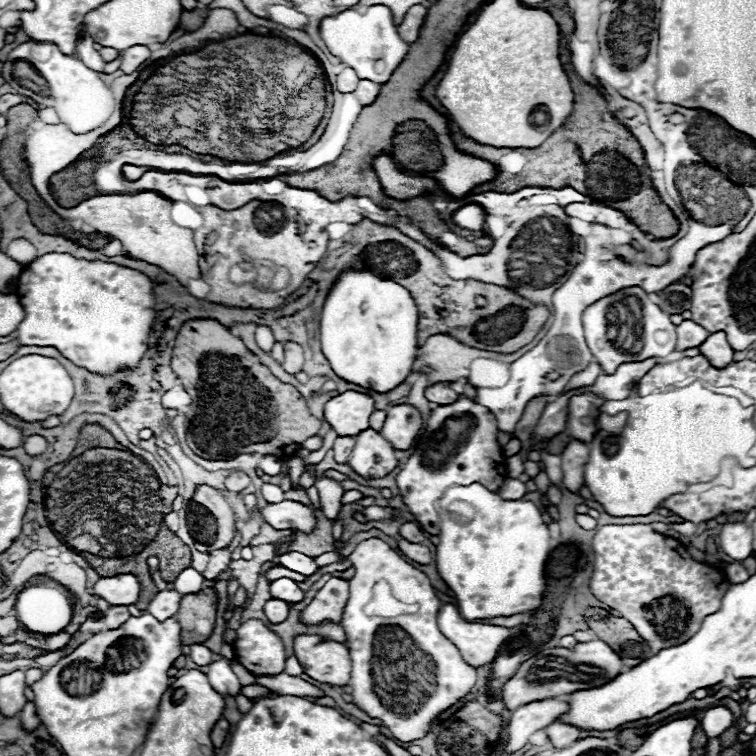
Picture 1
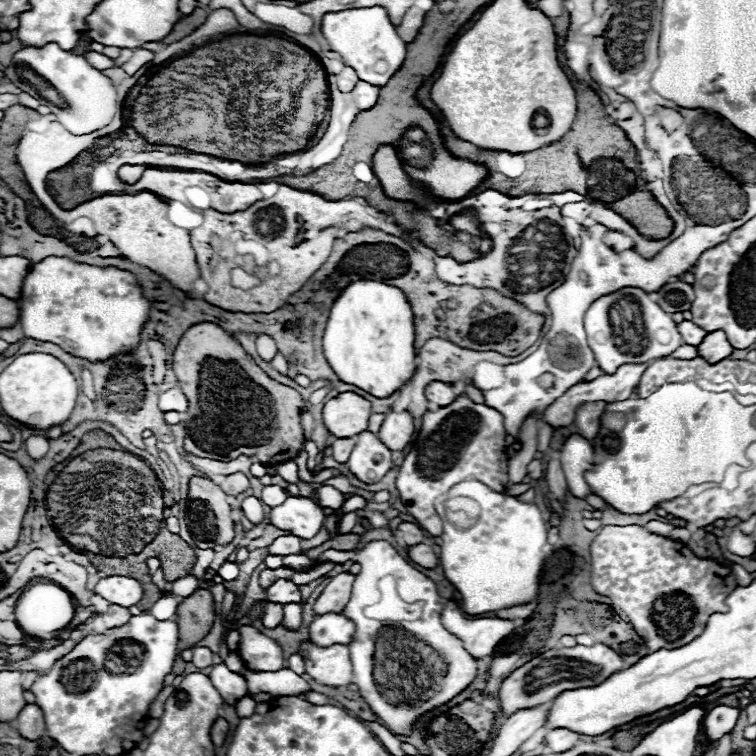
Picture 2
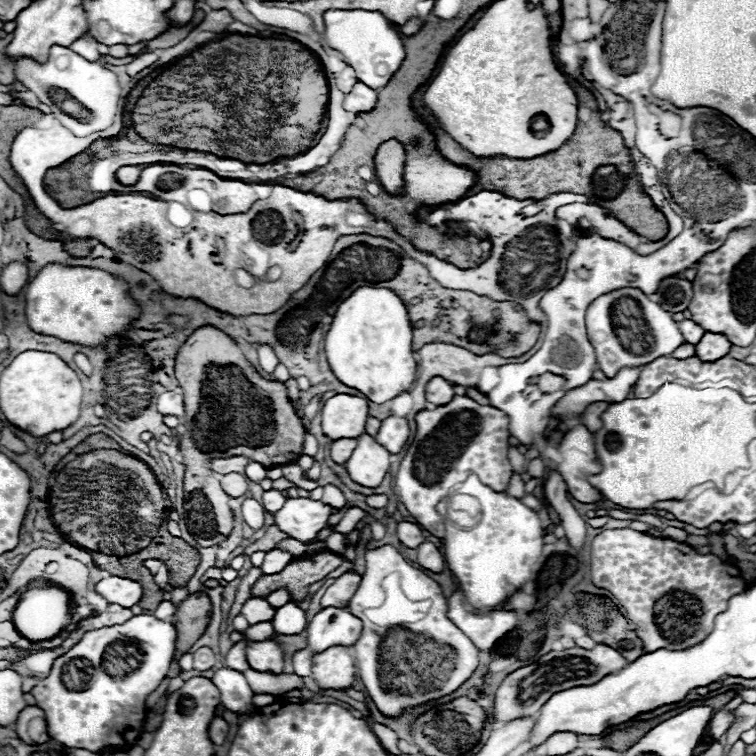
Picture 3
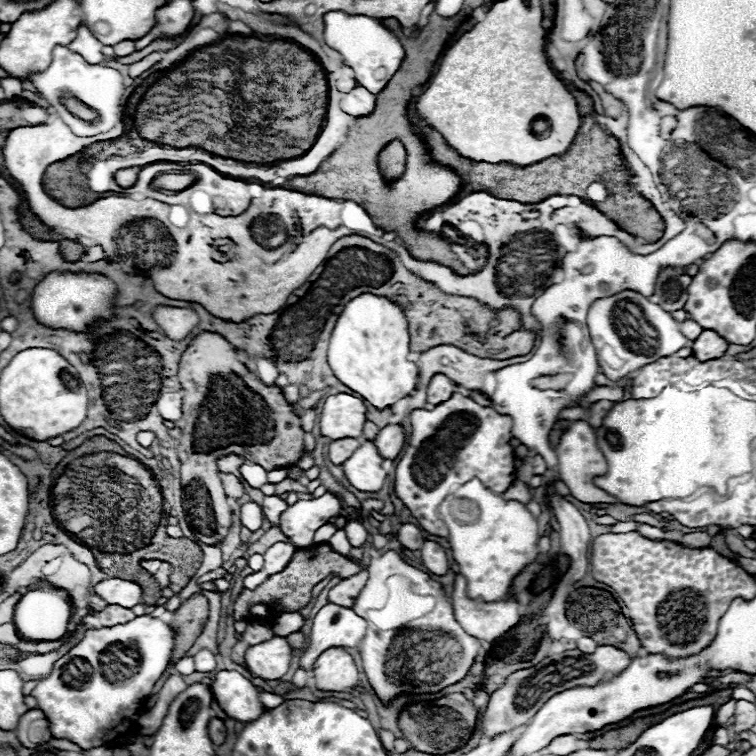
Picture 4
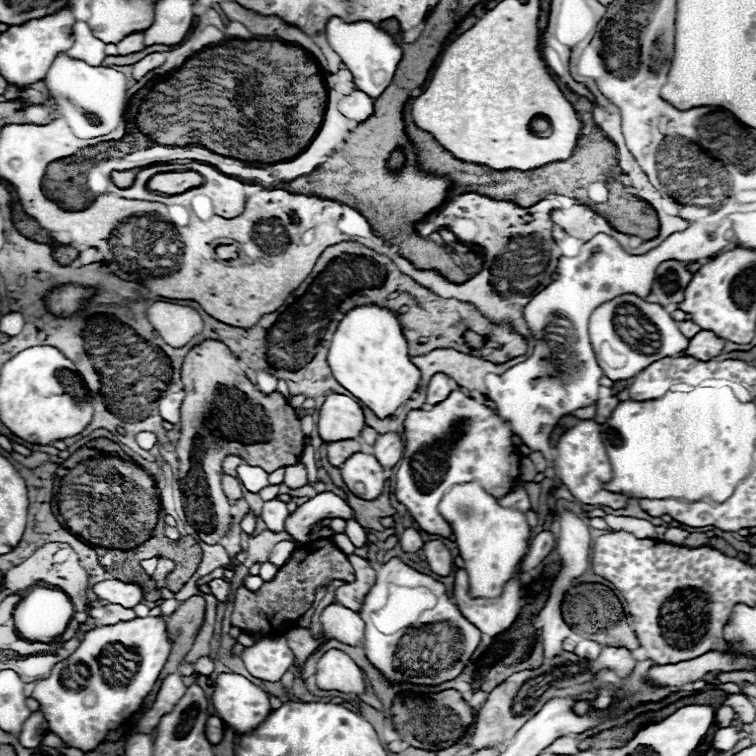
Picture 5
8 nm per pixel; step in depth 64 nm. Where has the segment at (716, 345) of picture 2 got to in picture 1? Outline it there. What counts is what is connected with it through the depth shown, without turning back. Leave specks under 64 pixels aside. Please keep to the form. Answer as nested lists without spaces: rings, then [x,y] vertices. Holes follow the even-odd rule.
[[[724,332],[710,334],[698,348],[700,348],[700,354],[706,356],[710,360],[710,364],[714,364],[716,368],[722,368],[722,366],[732,362],[734,350],[730,348]]]

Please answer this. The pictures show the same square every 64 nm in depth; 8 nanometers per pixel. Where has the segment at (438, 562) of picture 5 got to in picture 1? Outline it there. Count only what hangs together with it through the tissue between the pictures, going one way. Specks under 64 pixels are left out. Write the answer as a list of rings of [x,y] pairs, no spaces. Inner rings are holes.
[[[400,540],[398,546],[400,546],[400,552],[402,552],[404,556],[408,556],[410,560],[414,560],[414,562],[418,562],[418,564],[430,564],[430,562],[432,562],[432,552],[430,552],[428,546],[410,544],[410,542],[406,542],[406,540]]]

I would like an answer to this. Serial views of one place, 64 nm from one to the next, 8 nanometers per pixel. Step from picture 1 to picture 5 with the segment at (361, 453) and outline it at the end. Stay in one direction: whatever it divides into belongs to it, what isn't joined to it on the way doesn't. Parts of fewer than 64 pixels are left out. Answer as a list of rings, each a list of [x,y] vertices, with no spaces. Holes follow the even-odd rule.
[[[354,454],[342,466],[342,480],[352,494],[362,500],[374,500],[380,496],[384,486],[384,468],[374,456]]]

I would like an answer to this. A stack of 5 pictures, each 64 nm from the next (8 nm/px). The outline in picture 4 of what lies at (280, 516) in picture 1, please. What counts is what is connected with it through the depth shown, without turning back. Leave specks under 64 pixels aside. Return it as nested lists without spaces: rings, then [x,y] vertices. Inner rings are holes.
[[[326,492],[320,498],[312,500],[298,500],[294,506],[288,506],[288,510],[280,518],[280,530],[290,538],[290,542],[296,548],[306,548],[314,540],[314,532],[326,524],[332,516],[344,516],[346,506]]]

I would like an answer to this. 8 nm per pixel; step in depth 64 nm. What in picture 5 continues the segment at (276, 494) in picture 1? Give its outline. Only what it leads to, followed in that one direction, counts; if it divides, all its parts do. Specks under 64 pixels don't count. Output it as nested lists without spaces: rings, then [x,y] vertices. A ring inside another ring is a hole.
[[[268,500],[268,502],[264,502],[260,518],[264,520],[264,524],[266,524],[266,528],[270,532],[284,532],[286,530],[284,528],[286,516],[288,516],[286,502],[280,502],[280,500]]]

